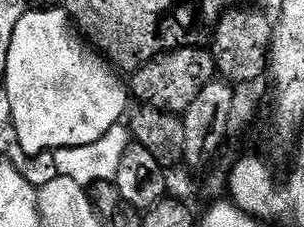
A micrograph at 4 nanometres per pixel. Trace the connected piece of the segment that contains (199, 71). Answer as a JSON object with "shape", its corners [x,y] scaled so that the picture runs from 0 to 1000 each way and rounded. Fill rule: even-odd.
{"shape":[[[678,203],[586,207],[579,225],[549,225],[474,278],[428,335],[424,401],[441,432],[444,419],[457,432],[447,441],[467,467],[599,498],[622,480],[622,463],[635,463],[648,410],[661,410],[661,392],[674,392],[674,374],[688,374],[711,330],[707,256]]]}

